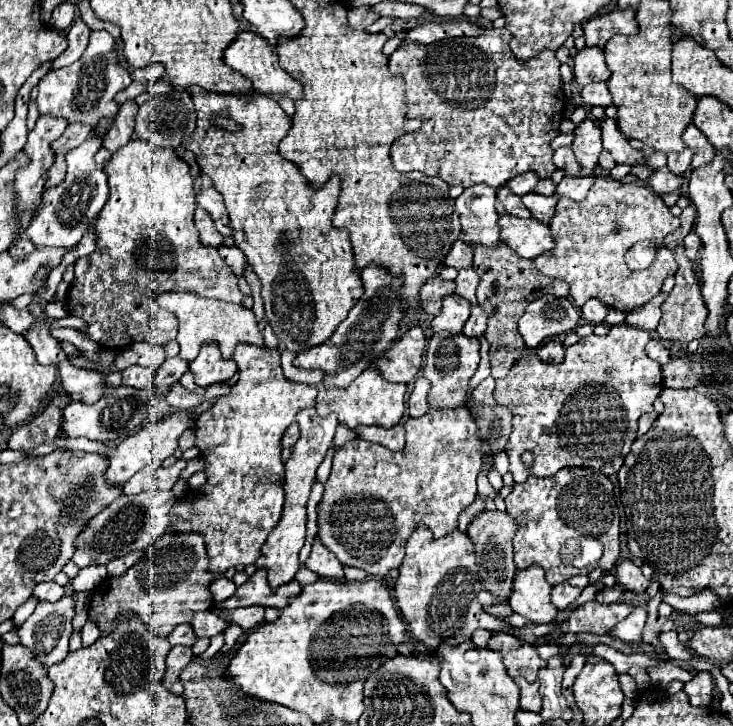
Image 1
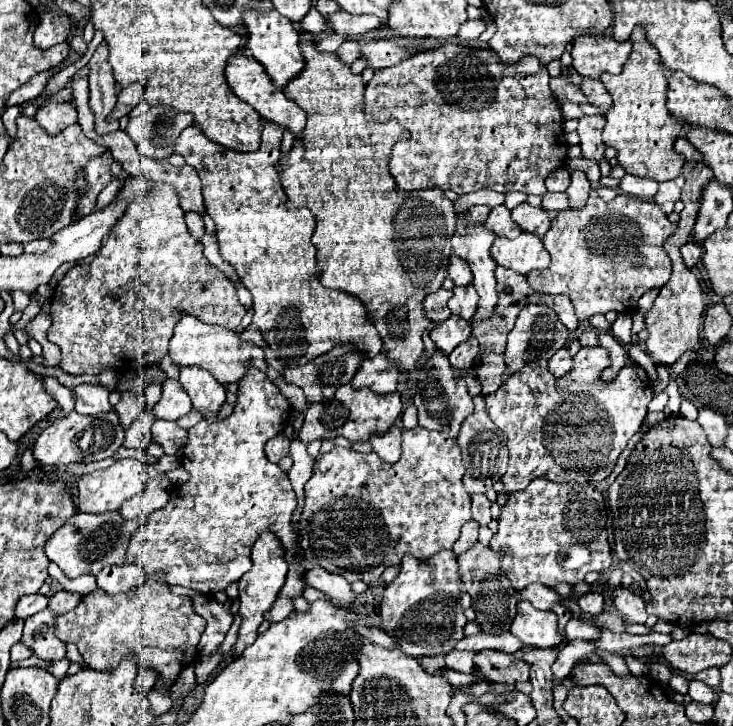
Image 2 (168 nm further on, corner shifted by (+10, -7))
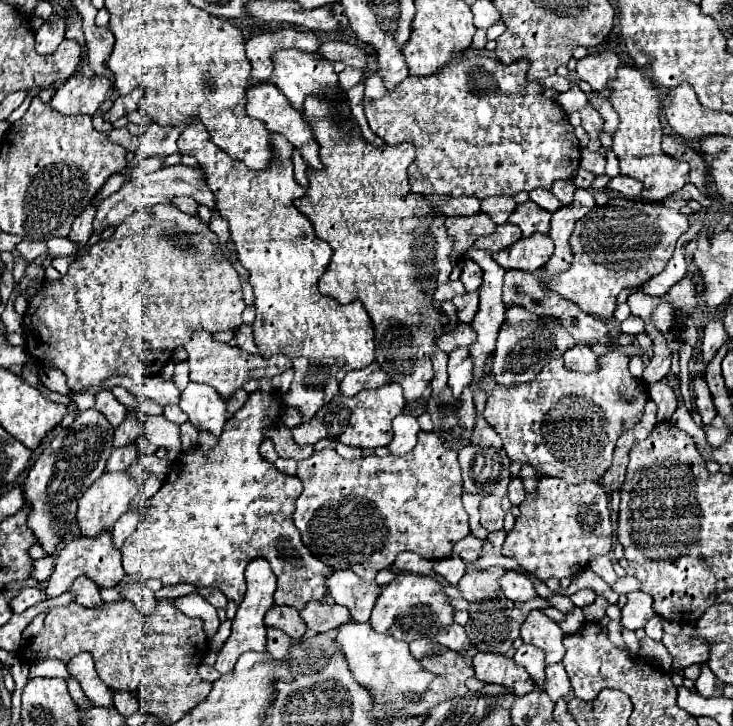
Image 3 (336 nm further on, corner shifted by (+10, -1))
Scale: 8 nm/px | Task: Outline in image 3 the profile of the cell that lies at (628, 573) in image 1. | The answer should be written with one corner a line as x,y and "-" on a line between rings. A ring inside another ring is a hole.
630,592
628,602
622,608
622,626
628,630
644,628
644,624
654,616
652,598
646,592

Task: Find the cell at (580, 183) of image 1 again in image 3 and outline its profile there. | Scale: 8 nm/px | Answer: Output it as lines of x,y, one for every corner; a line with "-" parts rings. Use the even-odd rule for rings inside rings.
532,190
530,192
530,200
532,202
536,202
538,206
542,206
544,210
548,210
548,212
556,212
562,204
558,202
558,198
550,192
550,190

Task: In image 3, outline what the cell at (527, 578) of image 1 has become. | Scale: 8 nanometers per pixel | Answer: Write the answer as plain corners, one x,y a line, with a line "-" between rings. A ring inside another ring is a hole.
532,610
528,618
520,624
520,638
526,644
534,644
546,652
546,662
556,664
564,658
562,630
560,626
548,618
542,610

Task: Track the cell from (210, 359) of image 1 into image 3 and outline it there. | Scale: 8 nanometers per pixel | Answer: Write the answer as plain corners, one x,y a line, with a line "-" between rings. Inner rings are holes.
188,382
180,398
180,408
188,414
188,420
196,428
210,430
212,434
222,432
226,422
226,400
222,400
212,386

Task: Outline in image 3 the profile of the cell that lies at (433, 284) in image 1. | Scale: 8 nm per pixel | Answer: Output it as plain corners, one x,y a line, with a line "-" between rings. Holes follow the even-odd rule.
460,280
448,282
448,284
442,284
442,286
436,288
434,300
436,300
436,302
446,302
446,300
452,300
456,294
464,294
464,292
466,292
466,290
464,290
464,286
462,286

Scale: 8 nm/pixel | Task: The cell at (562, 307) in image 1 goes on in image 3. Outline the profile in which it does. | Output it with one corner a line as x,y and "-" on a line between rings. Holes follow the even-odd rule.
510,306
506,310
502,330
498,334
492,374
496,376
496,382
502,386
512,386
512,382
530,382
552,358
560,358
574,344
574,338
568,334
568,330
560,324
558,318
538,316
536,320
530,320
530,312
526,308

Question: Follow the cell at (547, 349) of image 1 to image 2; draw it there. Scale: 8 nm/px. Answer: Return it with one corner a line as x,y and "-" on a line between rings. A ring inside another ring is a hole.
568,348
558,350
558,352
552,356
552,360
548,362
548,370
550,370
556,378
560,378
560,376
564,376
566,372
570,372
570,368
572,368
572,356
570,356

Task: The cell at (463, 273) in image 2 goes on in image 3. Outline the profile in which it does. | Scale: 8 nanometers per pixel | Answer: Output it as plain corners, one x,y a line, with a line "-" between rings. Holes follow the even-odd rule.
464,260
462,262
462,276
460,276
464,288
470,292
470,290
478,290
480,286
480,280
482,280
482,270
476,262
472,260

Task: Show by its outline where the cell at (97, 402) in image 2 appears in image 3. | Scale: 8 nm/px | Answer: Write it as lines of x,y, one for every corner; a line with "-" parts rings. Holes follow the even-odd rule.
100,390
100,392
96,392
94,408
96,408
98,412
102,412
114,428
122,422
124,414
126,414
126,408
124,408
124,406
114,398
114,394
108,392
108,390

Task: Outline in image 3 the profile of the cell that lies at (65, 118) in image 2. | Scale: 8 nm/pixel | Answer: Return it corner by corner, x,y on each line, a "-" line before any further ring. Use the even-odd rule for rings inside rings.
76,74
56,88
56,94
48,104
62,116
76,116
76,114
92,116
96,108
106,98
110,98
110,92
112,86
110,82
106,82
106,78
98,76
86,78
84,74

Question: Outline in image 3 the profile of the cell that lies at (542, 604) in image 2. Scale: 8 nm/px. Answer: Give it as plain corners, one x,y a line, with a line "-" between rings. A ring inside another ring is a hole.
508,570
500,582
506,598
510,600
518,600
518,602
528,602
528,600
534,600
536,598
536,590
534,590
534,582
520,574
520,572
512,572

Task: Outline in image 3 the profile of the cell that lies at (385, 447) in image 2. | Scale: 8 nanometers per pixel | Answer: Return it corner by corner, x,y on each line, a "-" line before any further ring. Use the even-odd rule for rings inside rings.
400,414
400,416
394,418
392,430
394,430
394,438
388,444
390,454
396,454
396,456
408,454
416,446
416,434
420,432
420,426
418,426
416,418

